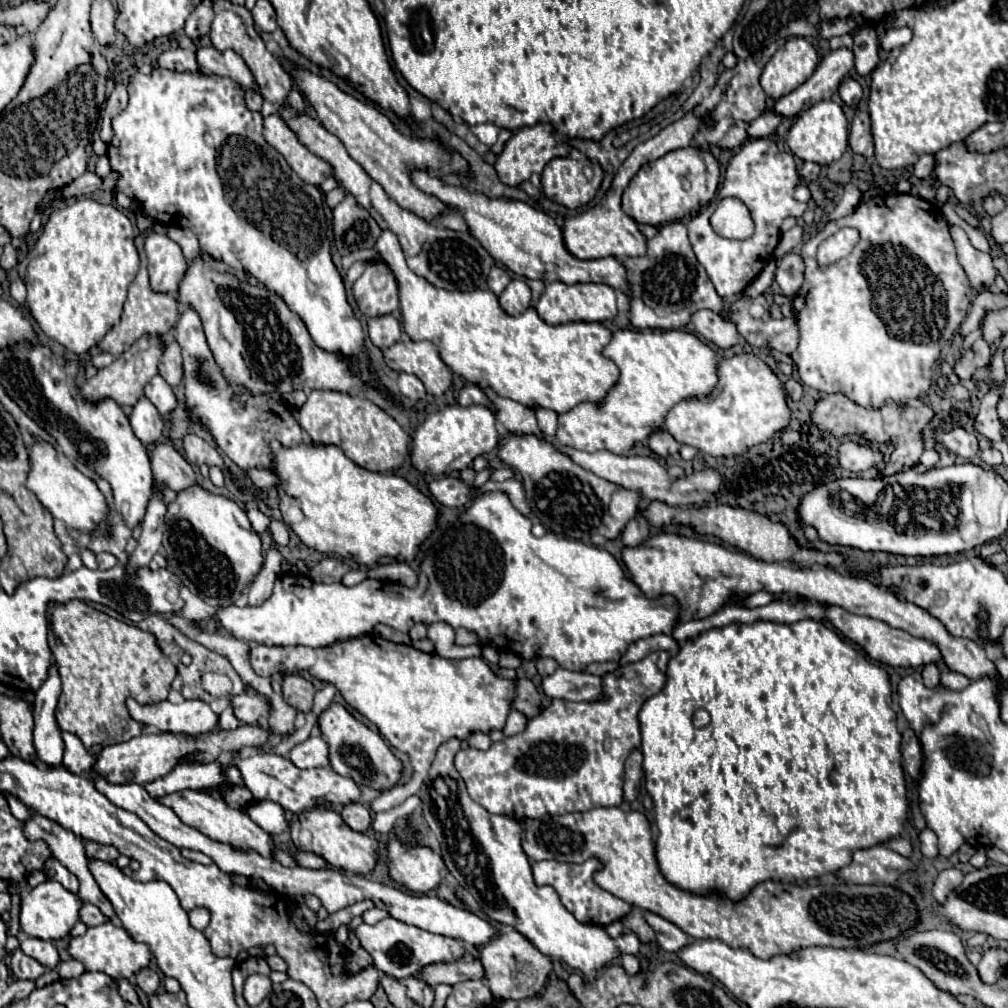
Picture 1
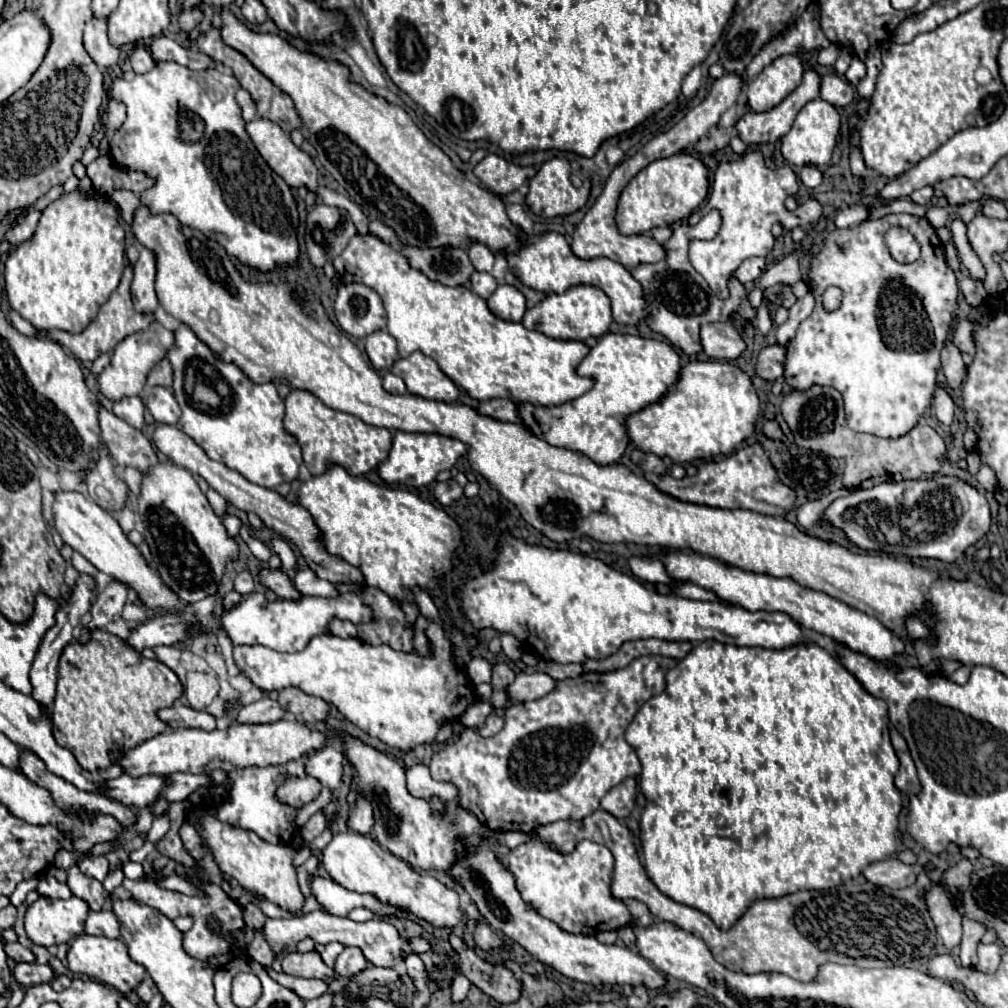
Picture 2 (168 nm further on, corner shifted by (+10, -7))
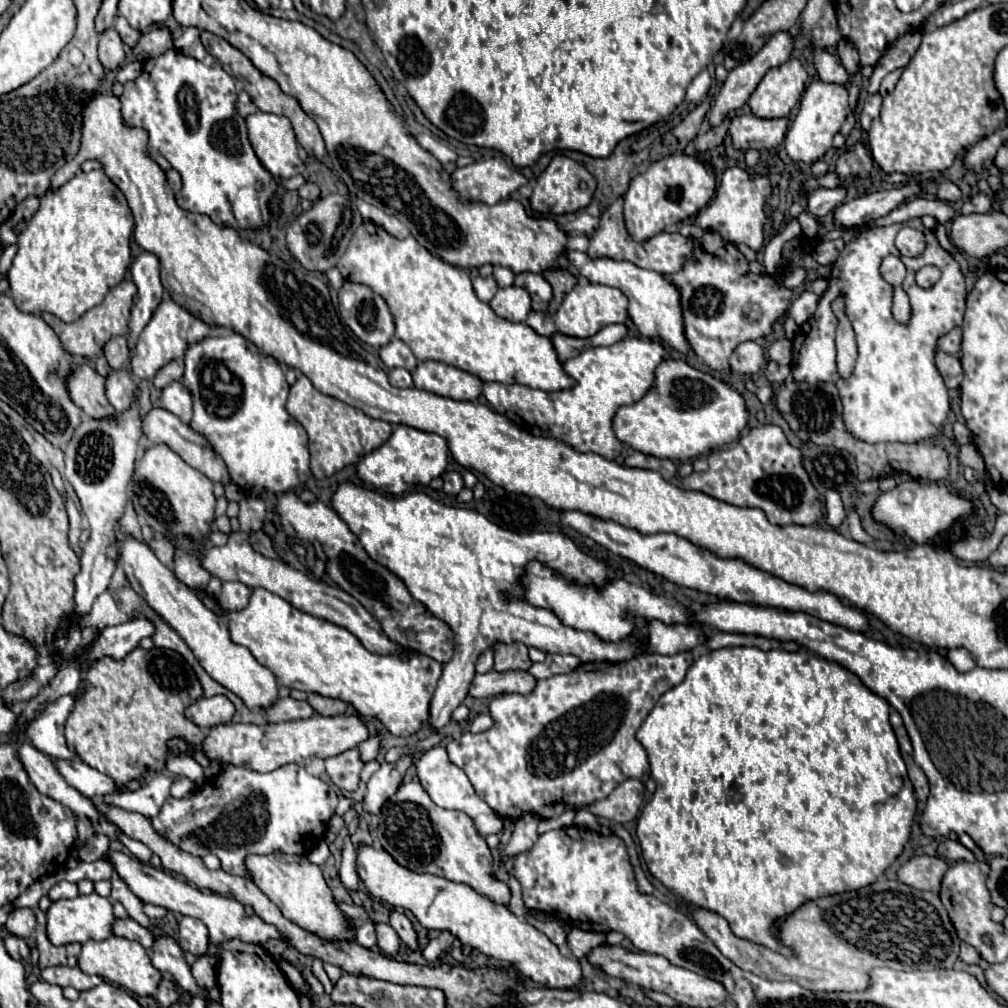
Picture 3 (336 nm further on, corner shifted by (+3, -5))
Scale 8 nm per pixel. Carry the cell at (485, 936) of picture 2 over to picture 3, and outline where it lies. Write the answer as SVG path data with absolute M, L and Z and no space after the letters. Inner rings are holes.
M373 846L357 848L357 874L373 898L387 902L393 908L411 910L421 926L429 930L447 930L455 934L463 946L479 950L489 958L511 962L525 978L537 984L559 990L585 986L581 964L577 960L563 956L541 930L525 920L519 920L509 908L485 900L485 896L473 892L473 888L465 884L409 872L407 868L401 868L383 848Z

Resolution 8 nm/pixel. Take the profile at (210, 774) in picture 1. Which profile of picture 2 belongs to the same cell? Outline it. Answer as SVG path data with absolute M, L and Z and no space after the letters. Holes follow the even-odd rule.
M122 774L120 778L106 782L106 796L126 806L144 808L158 800L162 786L166 784L166 778L130 778L128 774Z

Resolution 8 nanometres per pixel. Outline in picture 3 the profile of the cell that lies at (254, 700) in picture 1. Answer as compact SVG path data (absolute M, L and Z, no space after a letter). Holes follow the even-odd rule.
M283 698L275 702L271 708L265 710L269 716L269 722L289 722L289 720L301 720L301 718L311 718L315 710L301 700L293 698Z

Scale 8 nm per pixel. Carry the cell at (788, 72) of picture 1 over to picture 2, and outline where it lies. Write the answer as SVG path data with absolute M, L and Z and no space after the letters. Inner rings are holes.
M796 54L776 58L746 86L748 106L754 112L766 112L782 102L802 82L802 62Z

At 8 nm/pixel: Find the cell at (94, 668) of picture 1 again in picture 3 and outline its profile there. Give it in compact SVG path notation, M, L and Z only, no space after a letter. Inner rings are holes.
M139 646L123 660L113 660L105 656L97 660L85 674L85 688L65 724L67 744L85 764L111 776L117 788L125 788L133 780L143 780L147 770L163 772L167 758L171 756L167 748L167 742L171 738L185 740L191 746L189 756L195 758L201 766L209 766L209 760L201 754L201 750L193 750L201 746L201 742L205 740L205 732L185 718L185 708L201 696L203 688L199 678L195 676L195 670L175 650L151 648L149 652Z

